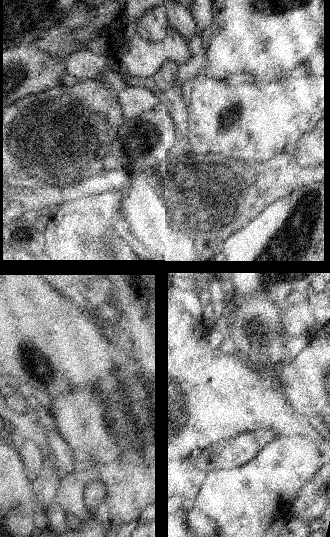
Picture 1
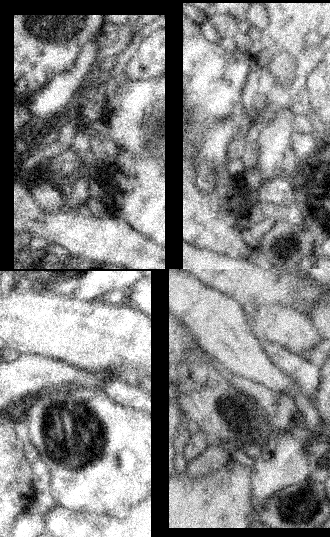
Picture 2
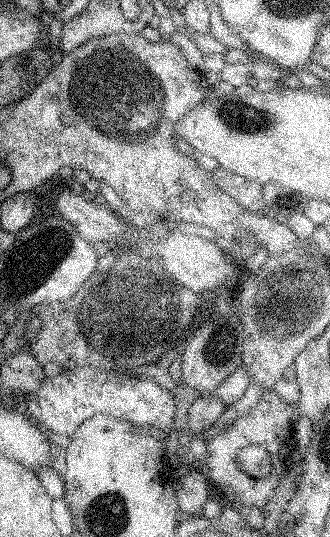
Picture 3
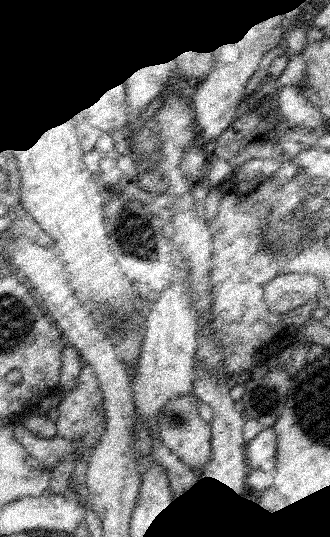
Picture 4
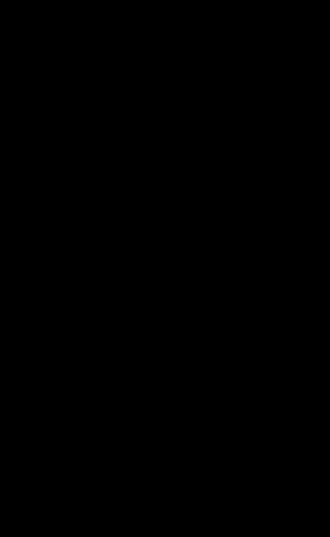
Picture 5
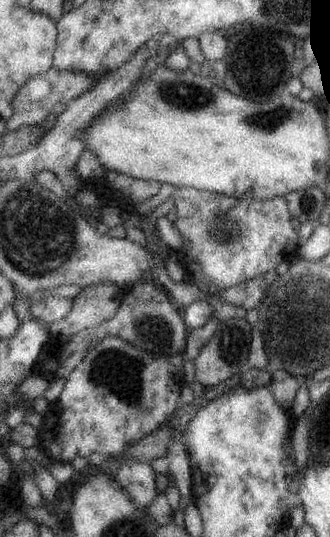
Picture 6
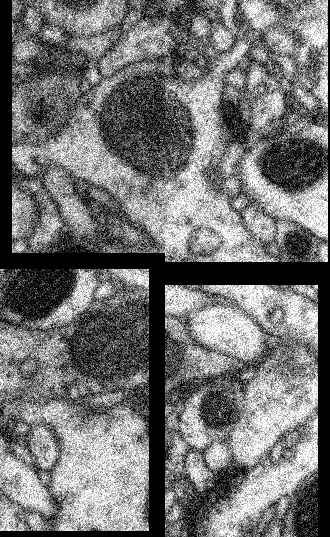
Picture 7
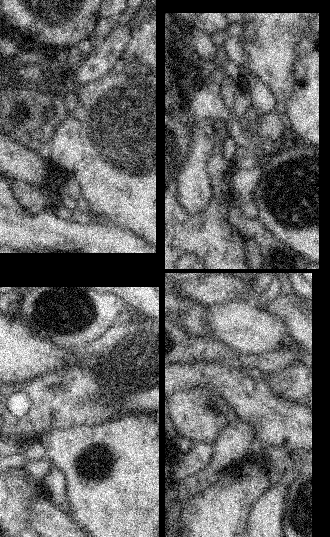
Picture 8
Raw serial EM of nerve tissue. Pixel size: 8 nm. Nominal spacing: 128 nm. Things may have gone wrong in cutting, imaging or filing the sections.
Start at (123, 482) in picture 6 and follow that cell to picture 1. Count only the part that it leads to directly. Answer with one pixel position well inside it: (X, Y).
(260, 121)

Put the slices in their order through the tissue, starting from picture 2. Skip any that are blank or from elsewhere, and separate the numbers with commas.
2, 4, 8, 7, 3, 1, 6

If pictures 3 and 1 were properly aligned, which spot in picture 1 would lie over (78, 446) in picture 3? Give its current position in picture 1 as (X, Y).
(291, 65)

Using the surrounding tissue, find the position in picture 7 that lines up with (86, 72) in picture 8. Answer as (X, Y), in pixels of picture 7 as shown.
(107, 72)

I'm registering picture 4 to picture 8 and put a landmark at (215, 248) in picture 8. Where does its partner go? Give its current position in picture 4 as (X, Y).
(246, 339)

